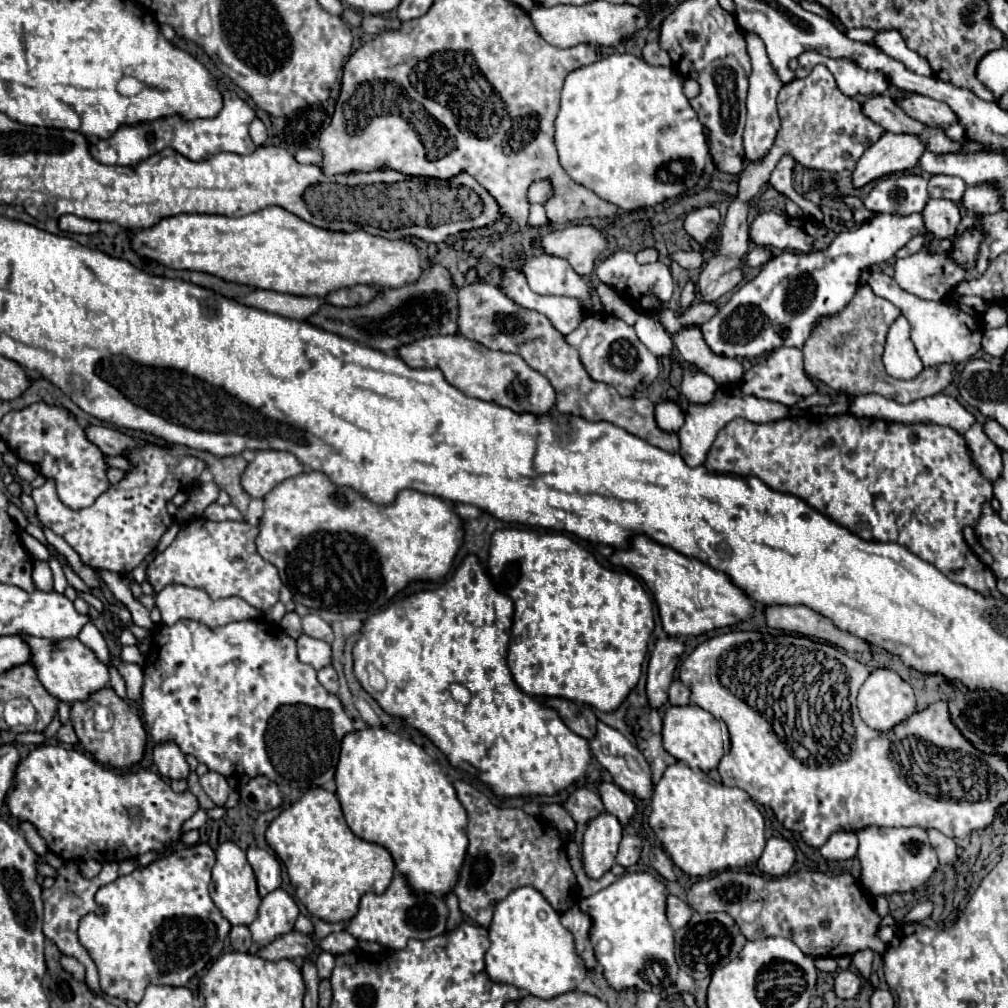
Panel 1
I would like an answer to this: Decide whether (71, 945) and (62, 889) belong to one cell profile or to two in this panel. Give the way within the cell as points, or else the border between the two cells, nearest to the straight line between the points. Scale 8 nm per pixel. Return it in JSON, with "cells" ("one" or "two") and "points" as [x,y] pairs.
{"cells":"one","points":[[72,944],[66,932]]}

